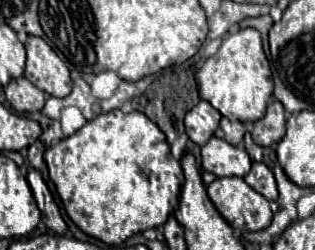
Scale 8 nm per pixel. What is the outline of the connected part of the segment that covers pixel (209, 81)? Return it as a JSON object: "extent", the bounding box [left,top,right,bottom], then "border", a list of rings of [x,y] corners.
{"extent":[196,29,273,121],"border":[[[240,29],[236,35],[224,37],[216,55],[208,57],[196,73],[200,97],[232,121],[258,121],[264,117],[273,94],[272,71],[262,49],[256,29]]]}

